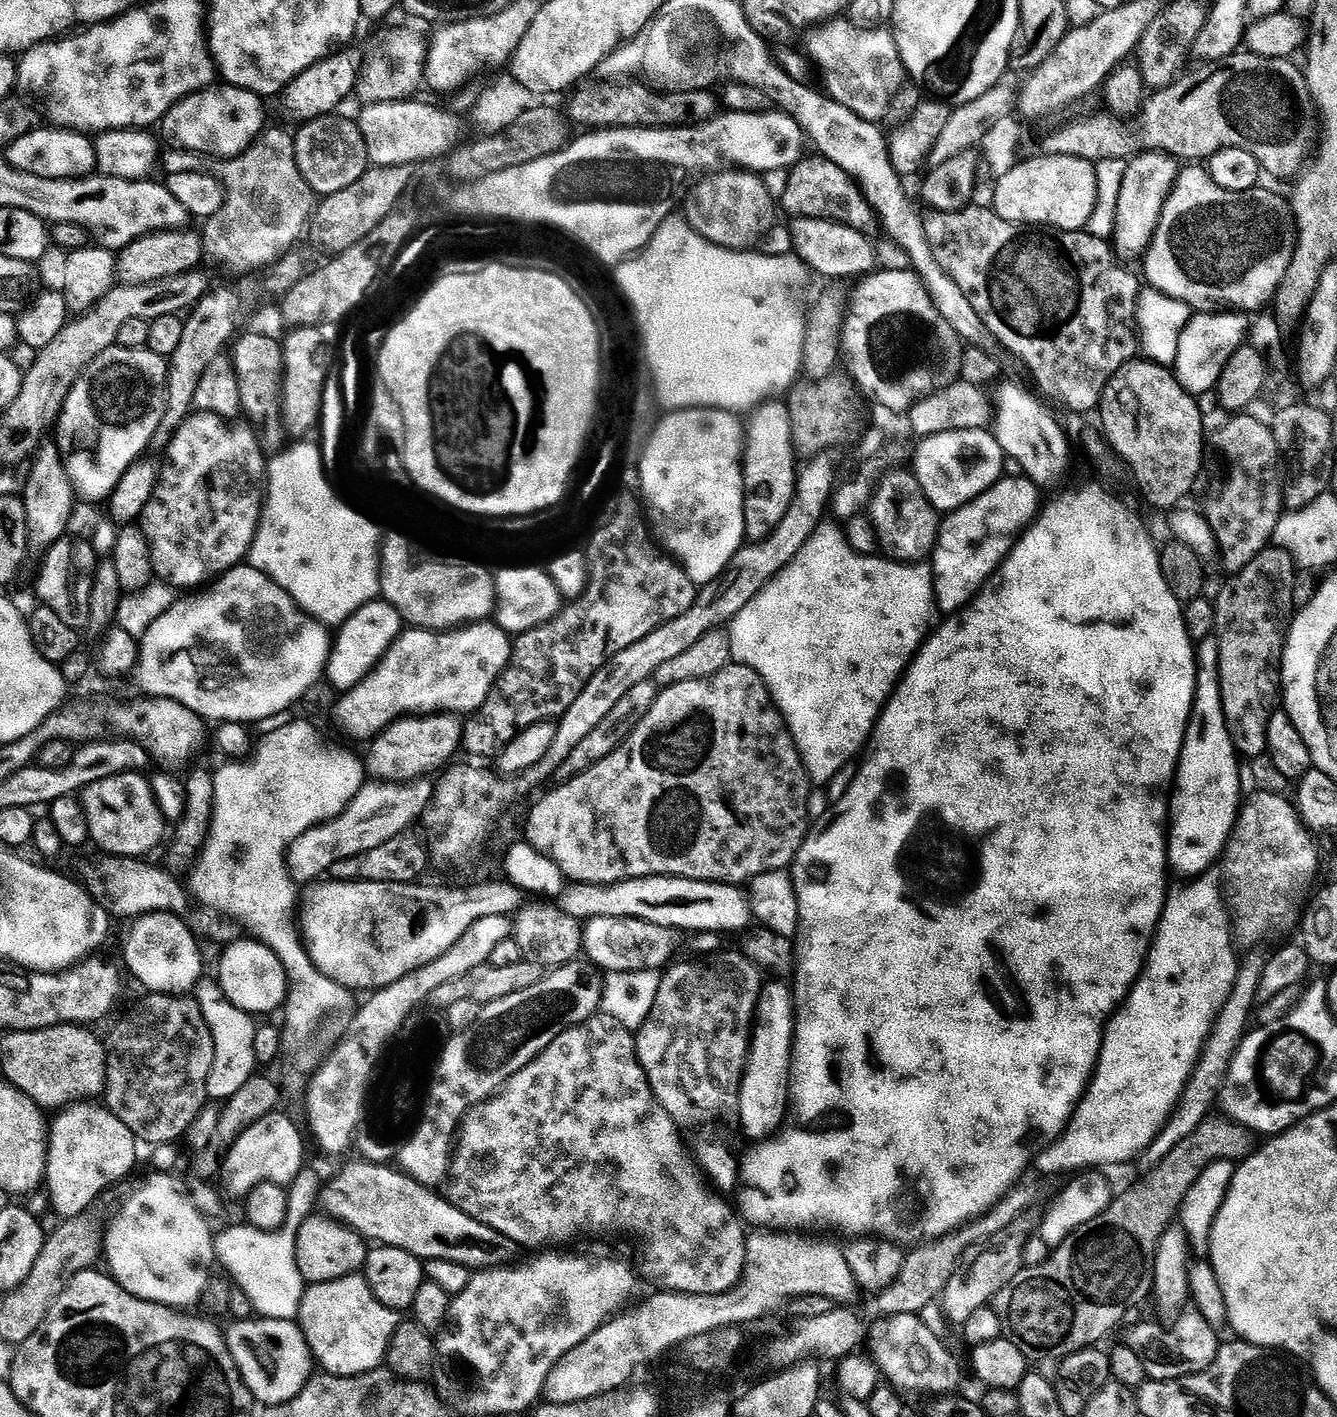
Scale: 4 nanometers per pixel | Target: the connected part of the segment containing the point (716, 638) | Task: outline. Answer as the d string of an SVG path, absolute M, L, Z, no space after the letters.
M713 630L708 632L702 639L697 640L689 650L685 651L682 656L678 656L678 658L662 664L658 670L652 672L650 679L641 680L635 687L628 691L627 694L623 696L622 700L618 701L608 718L605 719L605 721L597 727L592 736L590 736L588 741L591 747L594 750L599 749L599 745L607 738L608 734L620 722L630 717L636 709L640 712L652 707L652 701L654 699L652 683L658 686L657 688L663 690L667 687L672 687L676 683L684 683L687 680L711 679L716 676L717 673L727 669L732 657L731 635L724 630Z

